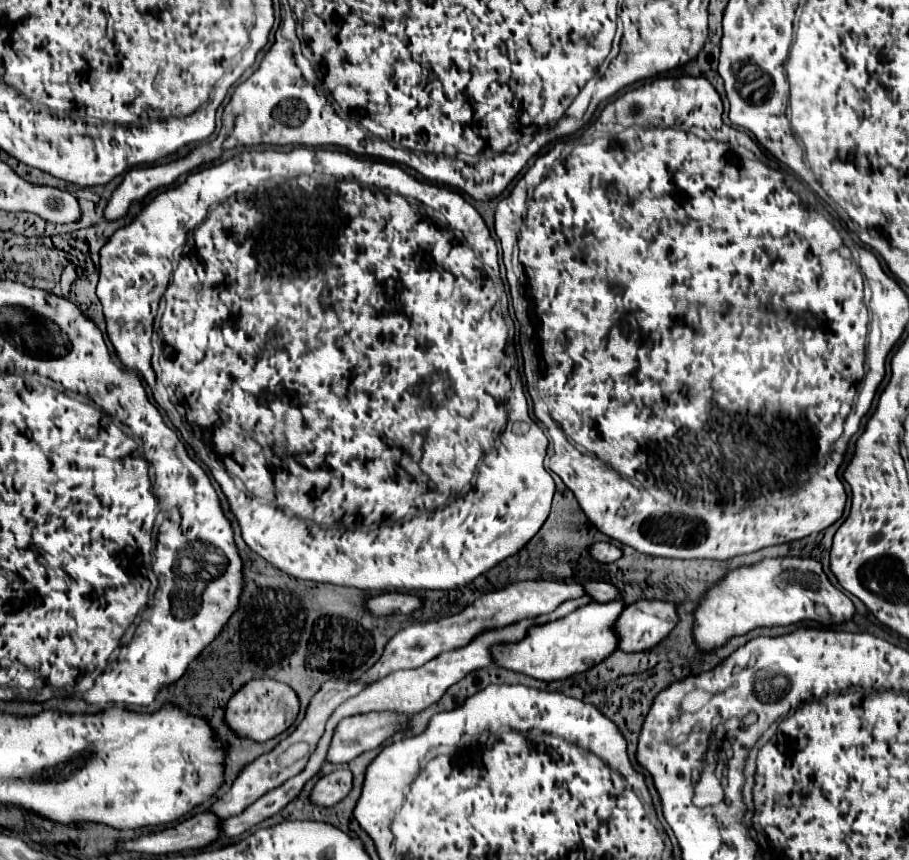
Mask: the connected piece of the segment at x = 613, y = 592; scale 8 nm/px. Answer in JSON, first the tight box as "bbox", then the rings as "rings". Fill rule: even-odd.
{"bbox":[583,581,619,603],"rings":[[[589,581],[583,585],[587,595],[591,595],[595,601],[601,601],[601,603],[607,603],[607,601],[613,601],[619,597],[619,589],[607,581]]]}

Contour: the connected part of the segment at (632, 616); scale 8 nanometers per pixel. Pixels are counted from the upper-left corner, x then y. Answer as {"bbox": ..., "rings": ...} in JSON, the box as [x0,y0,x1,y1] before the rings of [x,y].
{"bbox":[617,599,679,651],"rings":[[[653,599],[631,603],[617,621],[617,631],[621,631],[621,651],[649,651],[667,639],[677,623],[679,613],[673,601]]]}

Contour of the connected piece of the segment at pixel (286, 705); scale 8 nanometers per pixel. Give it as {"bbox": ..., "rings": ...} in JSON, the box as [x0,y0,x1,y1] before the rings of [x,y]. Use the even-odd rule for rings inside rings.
{"bbox":[225,679,299,741],"rings":[[[253,679],[245,687],[241,687],[227,705],[225,719],[233,731],[241,737],[249,737],[253,741],[267,741],[283,731],[287,731],[299,715],[299,697],[297,693],[273,679]]]}

